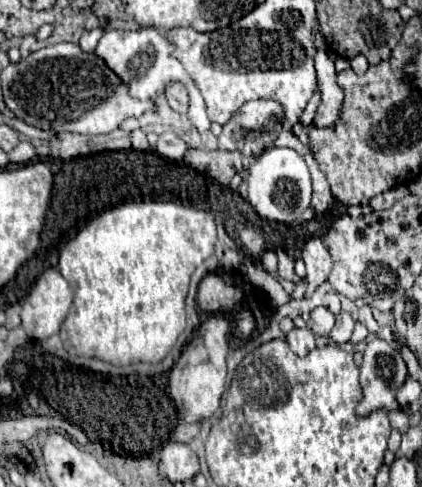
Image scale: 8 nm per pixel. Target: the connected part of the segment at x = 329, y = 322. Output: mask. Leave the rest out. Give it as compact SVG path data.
M319 306L311 312L311 318L307 326L317 334L317 336L329 336L331 328L335 324L335 314L331 314L325 306Z

